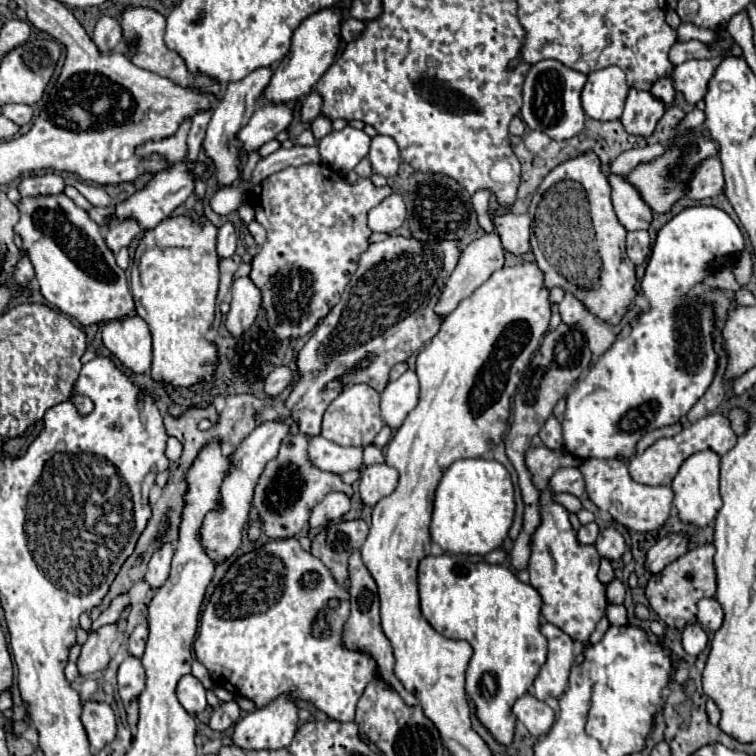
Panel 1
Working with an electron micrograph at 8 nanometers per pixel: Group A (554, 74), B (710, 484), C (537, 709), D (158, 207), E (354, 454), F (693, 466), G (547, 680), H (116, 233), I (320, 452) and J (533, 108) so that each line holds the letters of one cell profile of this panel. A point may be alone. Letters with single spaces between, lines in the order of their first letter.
A J
B F
C
D
E I
G
H

